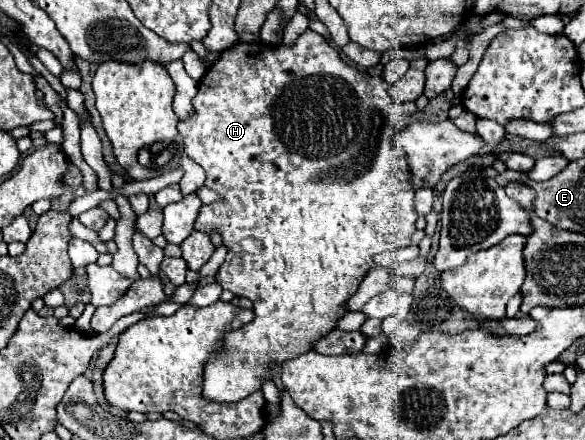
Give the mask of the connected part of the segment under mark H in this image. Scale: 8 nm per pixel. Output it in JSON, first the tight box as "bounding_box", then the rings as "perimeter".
{"bounding_box":[179,29,417,403],"perimeter":[[[307,29],[295,45],[287,47],[283,43],[271,47],[267,43],[237,43],[231,49],[223,51],[219,59],[209,67],[205,77],[199,81],[199,91],[193,99],[193,113],[179,121],[179,133],[185,143],[185,153],[199,163],[205,173],[207,181],[205,187],[217,191],[223,197],[223,203],[203,205],[199,211],[199,217],[195,221],[195,229],[199,231],[213,231],[217,229],[223,237],[223,243],[227,245],[227,257],[223,265],[219,267],[217,281],[223,289],[229,289],[237,297],[247,297],[253,301],[253,313],[255,319],[249,325],[243,325],[237,331],[231,331],[223,337],[221,347],[215,357],[211,357],[205,363],[203,373],[203,397],[207,401],[217,403],[237,403],[245,397],[249,397],[255,391],[261,391],[261,383],[267,379],[273,379],[271,365],[283,365],[291,357],[299,357],[301,353],[313,351],[315,341],[319,337],[327,335],[337,327],[337,321],[345,315],[345,303],[351,295],[355,295],[361,279],[375,267],[373,257],[389,251],[395,247],[395,241],[399,241],[399,247],[411,245],[411,235],[415,231],[417,211],[413,205],[413,189],[409,183],[409,171],[407,171],[407,157],[395,147],[393,149],[393,135],[397,133],[397,125],[403,121],[405,113],[401,105],[393,103],[387,95],[387,81],[383,77],[369,77],[367,73],[361,75],[355,67],[349,67],[345,61],[341,61],[339,53],[315,31]]]}

